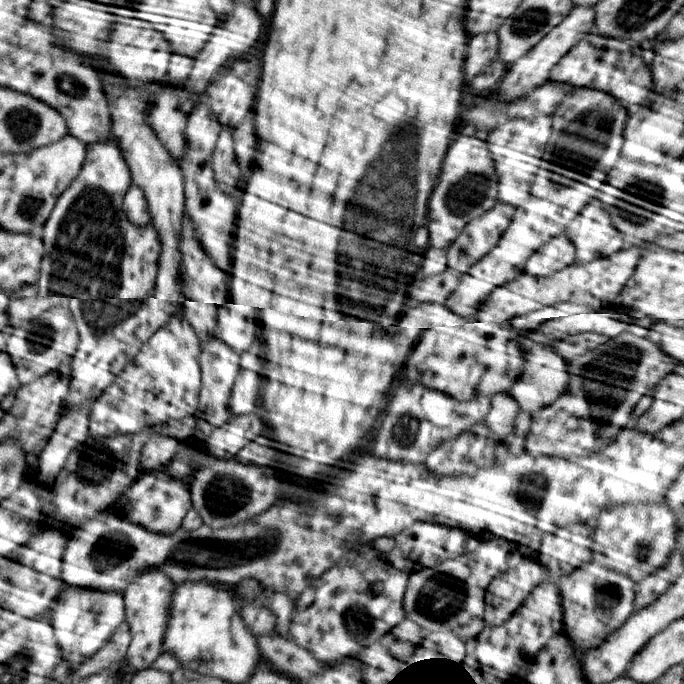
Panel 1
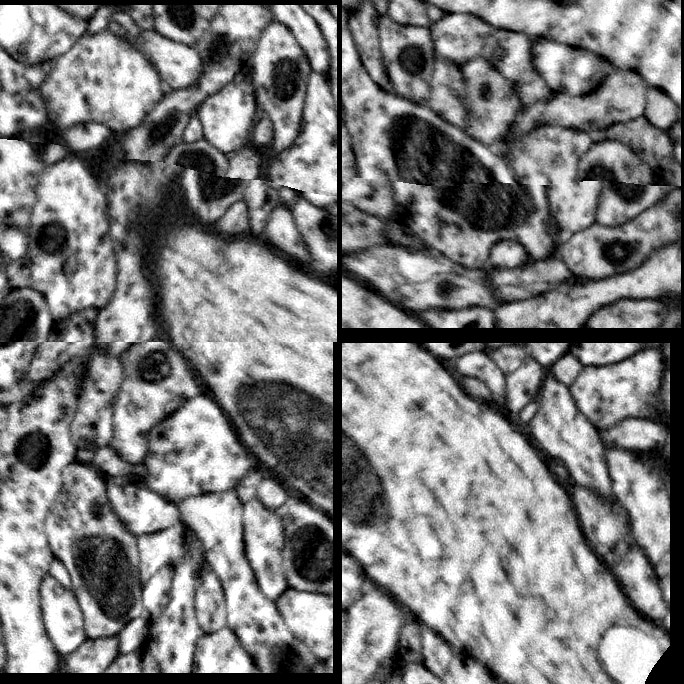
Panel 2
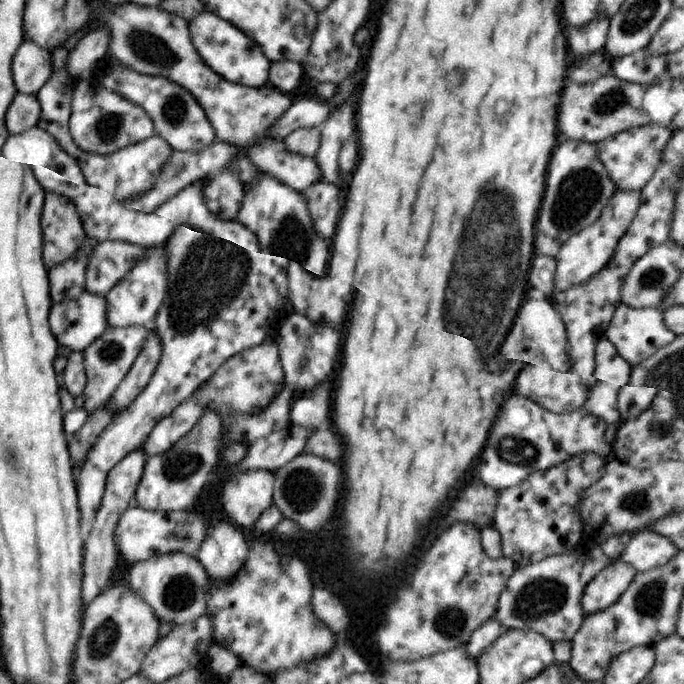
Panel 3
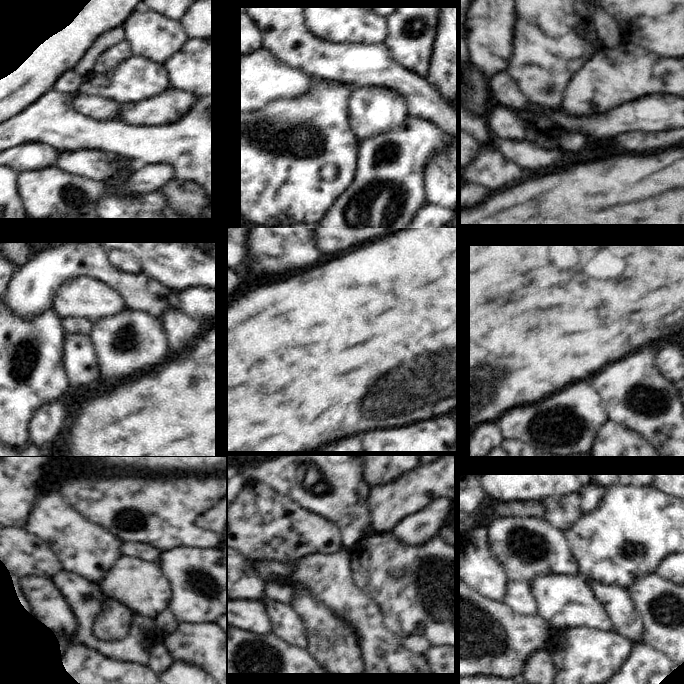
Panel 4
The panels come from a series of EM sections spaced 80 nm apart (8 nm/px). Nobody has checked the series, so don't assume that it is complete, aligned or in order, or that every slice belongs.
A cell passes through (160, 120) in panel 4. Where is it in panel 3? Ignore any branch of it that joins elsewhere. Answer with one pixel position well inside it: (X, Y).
(143, 368)

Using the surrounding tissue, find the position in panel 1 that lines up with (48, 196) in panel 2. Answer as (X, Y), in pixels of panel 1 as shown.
(333, 640)

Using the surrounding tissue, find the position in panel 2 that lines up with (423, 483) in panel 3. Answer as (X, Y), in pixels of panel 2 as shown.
(166, 283)

